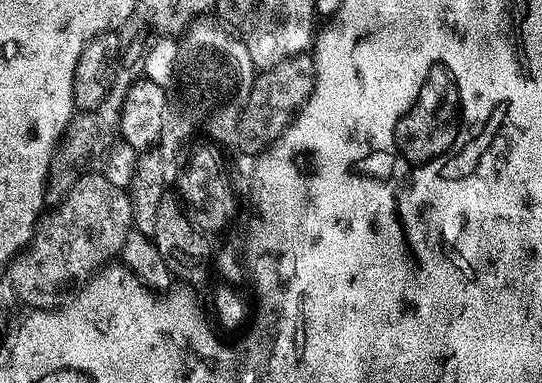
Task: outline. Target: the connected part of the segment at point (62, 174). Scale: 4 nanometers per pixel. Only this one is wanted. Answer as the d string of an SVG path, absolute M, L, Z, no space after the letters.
M107 88L106 97L102 99L100 106L79 111L71 119L70 124L66 127L66 133L58 141L58 147L54 149L54 156L50 160L50 172L46 176L44 197L47 209L53 210L58 205L62 205L77 180L94 168L94 159L97 156L98 159L105 157L107 149L114 144L118 136L118 123L123 102L122 92L118 92L118 88Z

